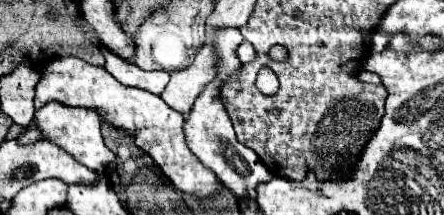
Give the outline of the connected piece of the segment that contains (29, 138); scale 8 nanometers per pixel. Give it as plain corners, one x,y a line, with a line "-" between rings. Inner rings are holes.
31,121
31,123
23,129
23,133
17,135
17,143
19,143
19,145
29,145
29,143
41,141
41,139
45,139
45,135
41,133
41,129
39,129
39,125
37,125
35,121

